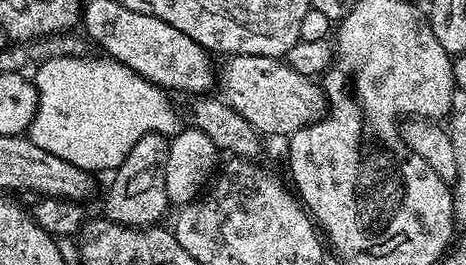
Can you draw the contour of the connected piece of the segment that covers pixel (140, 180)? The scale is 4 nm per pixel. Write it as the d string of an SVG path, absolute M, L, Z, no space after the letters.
M147 133L138 139L130 149L130 155L111 174L112 186L104 197L103 216L117 225L152 227L167 215L170 210L166 191L166 163L168 162L169 138L161 133Z

